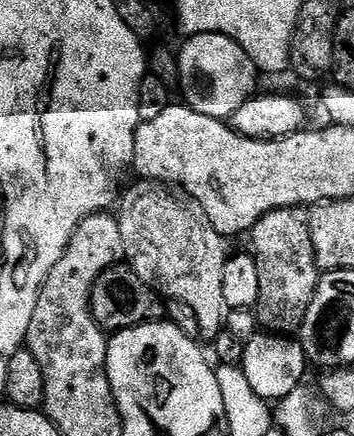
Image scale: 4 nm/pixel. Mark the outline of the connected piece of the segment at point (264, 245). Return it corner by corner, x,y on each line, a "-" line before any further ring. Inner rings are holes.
298,206
269,212
253,226
250,239
259,272
259,294
254,308
258,326
275,335
295,334
303,325
320,276
312,251
309,210

